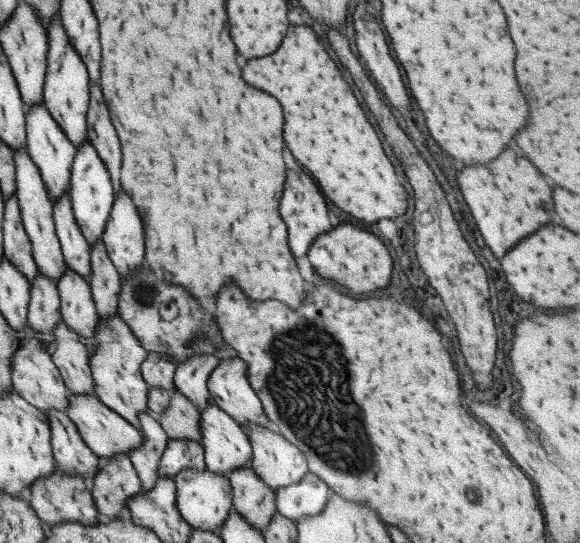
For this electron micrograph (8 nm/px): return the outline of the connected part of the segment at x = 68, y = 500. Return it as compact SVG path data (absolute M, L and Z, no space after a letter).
M56 468L52 475L42 477L33 482L30 487L30 506L35 510L38 518L52 527L66 520L77 520L80 524L94 526L100 521L98 511L87 480L70 475Z

